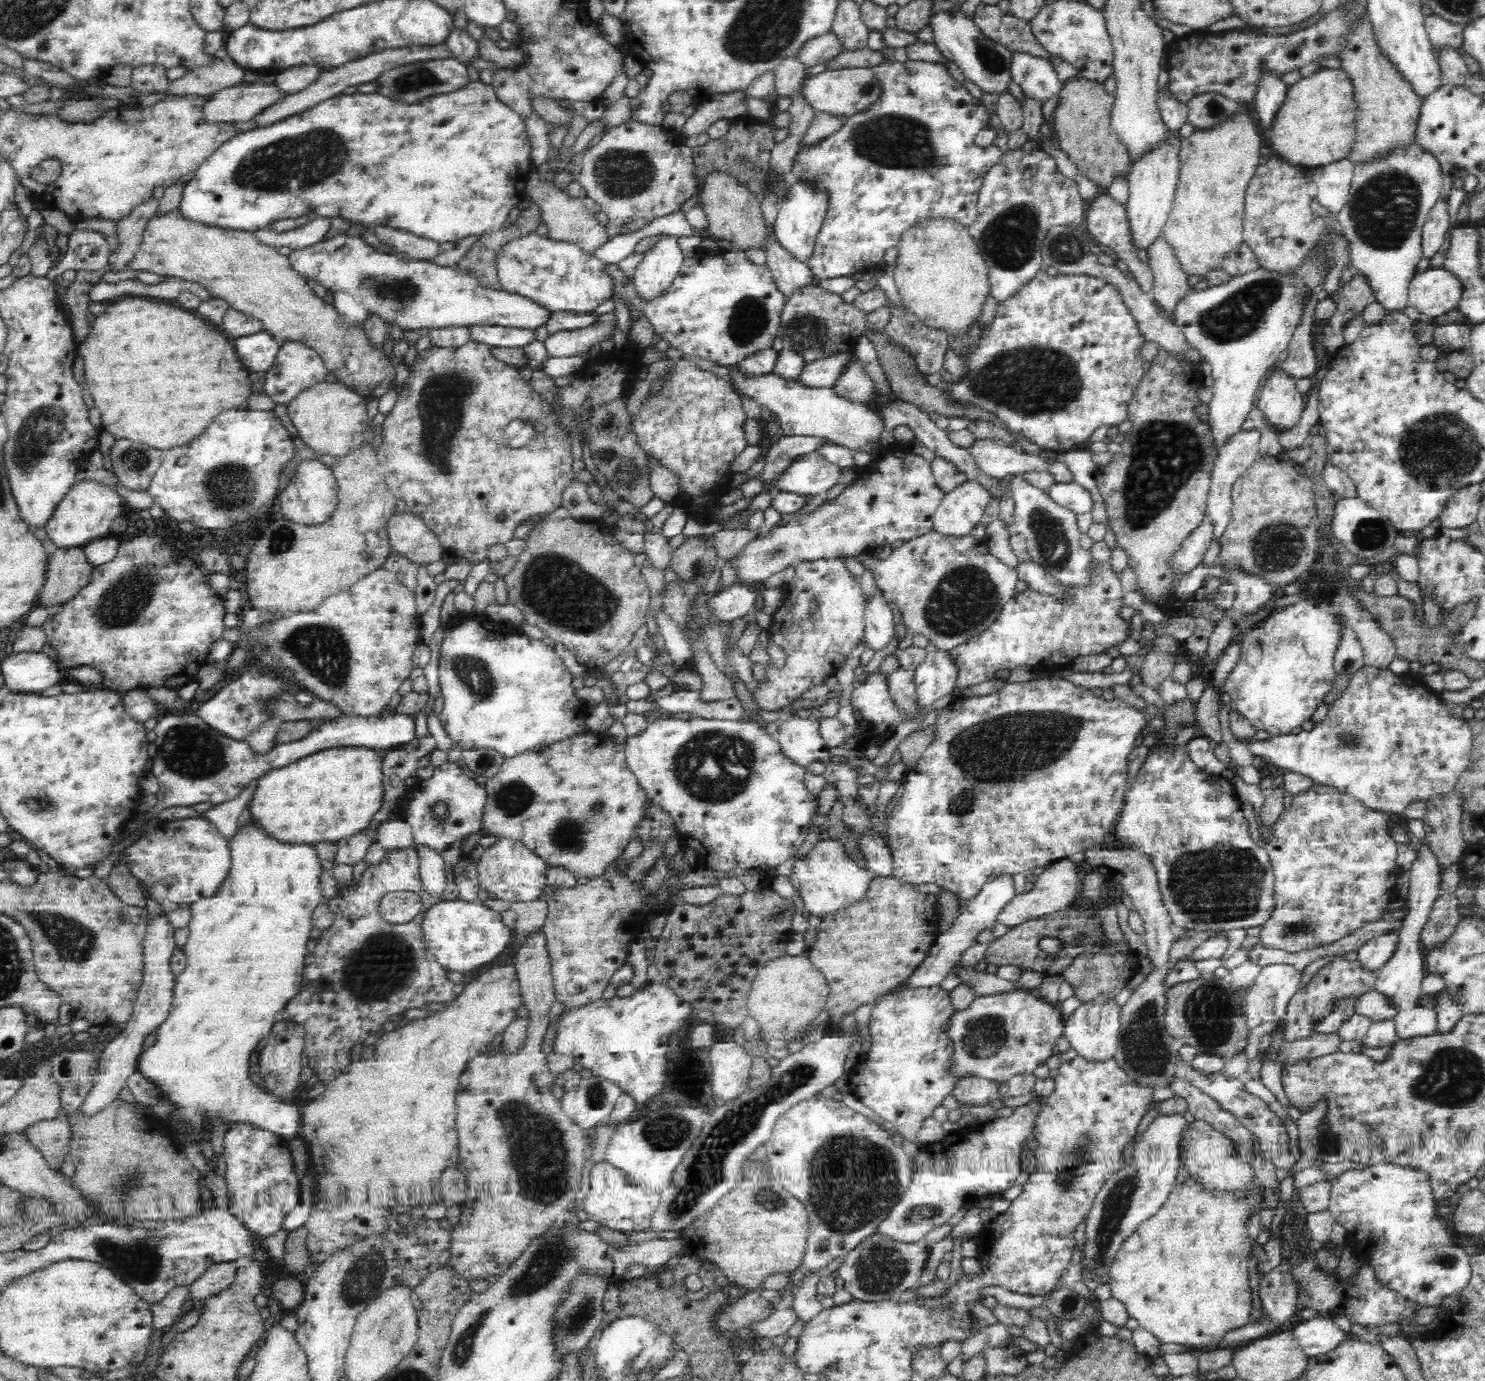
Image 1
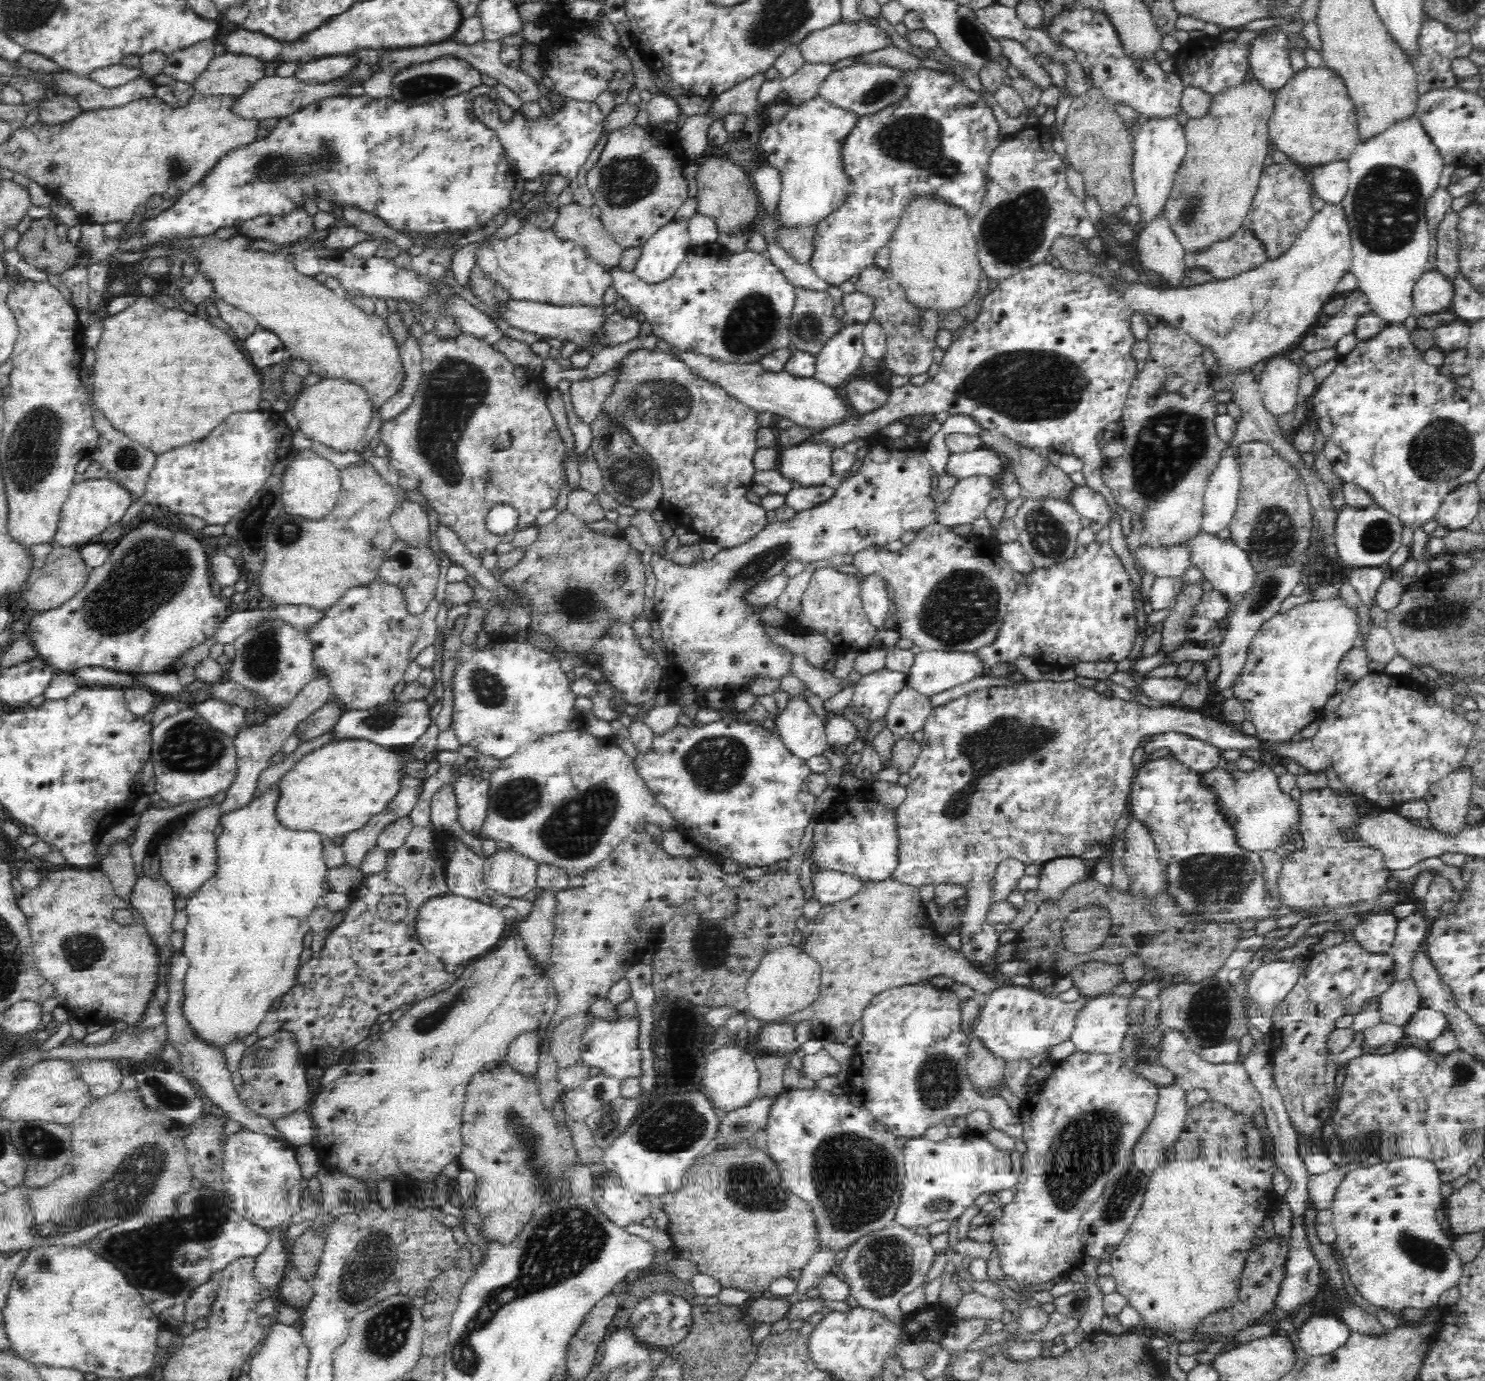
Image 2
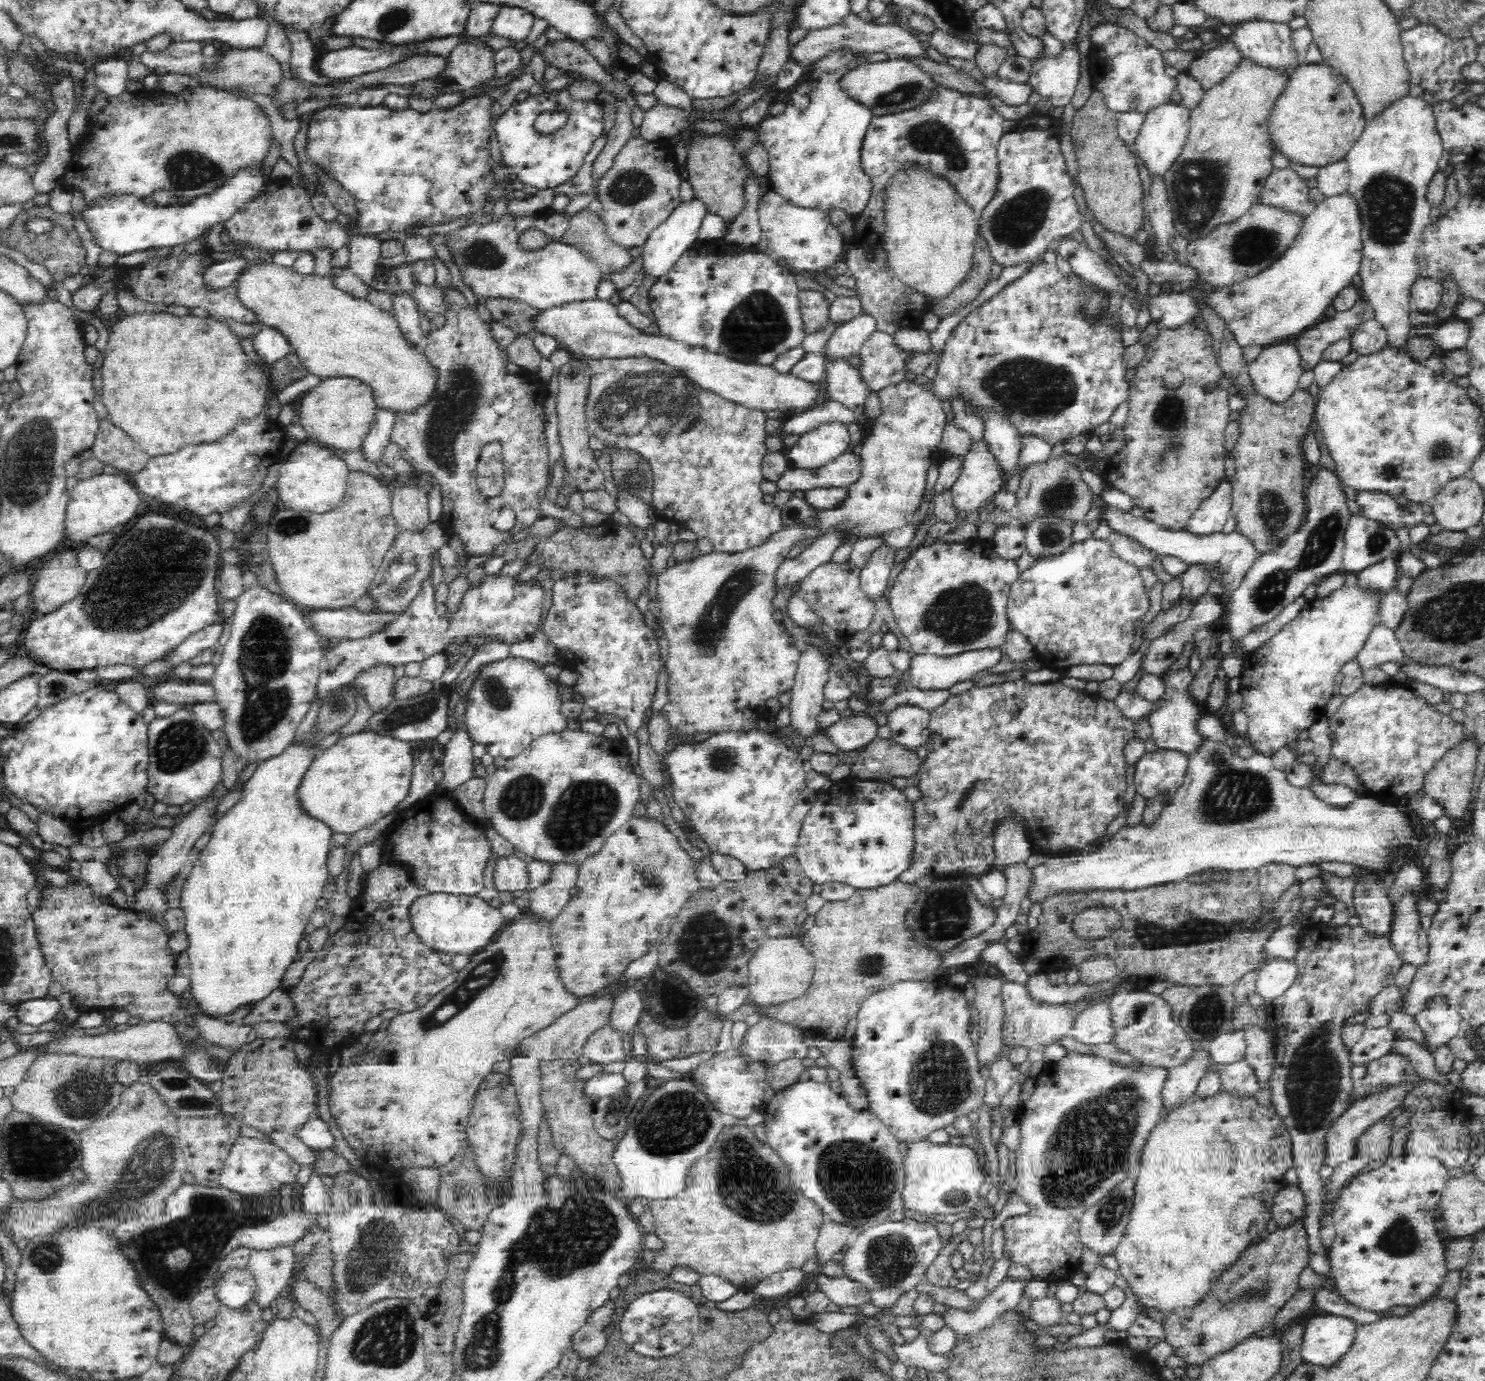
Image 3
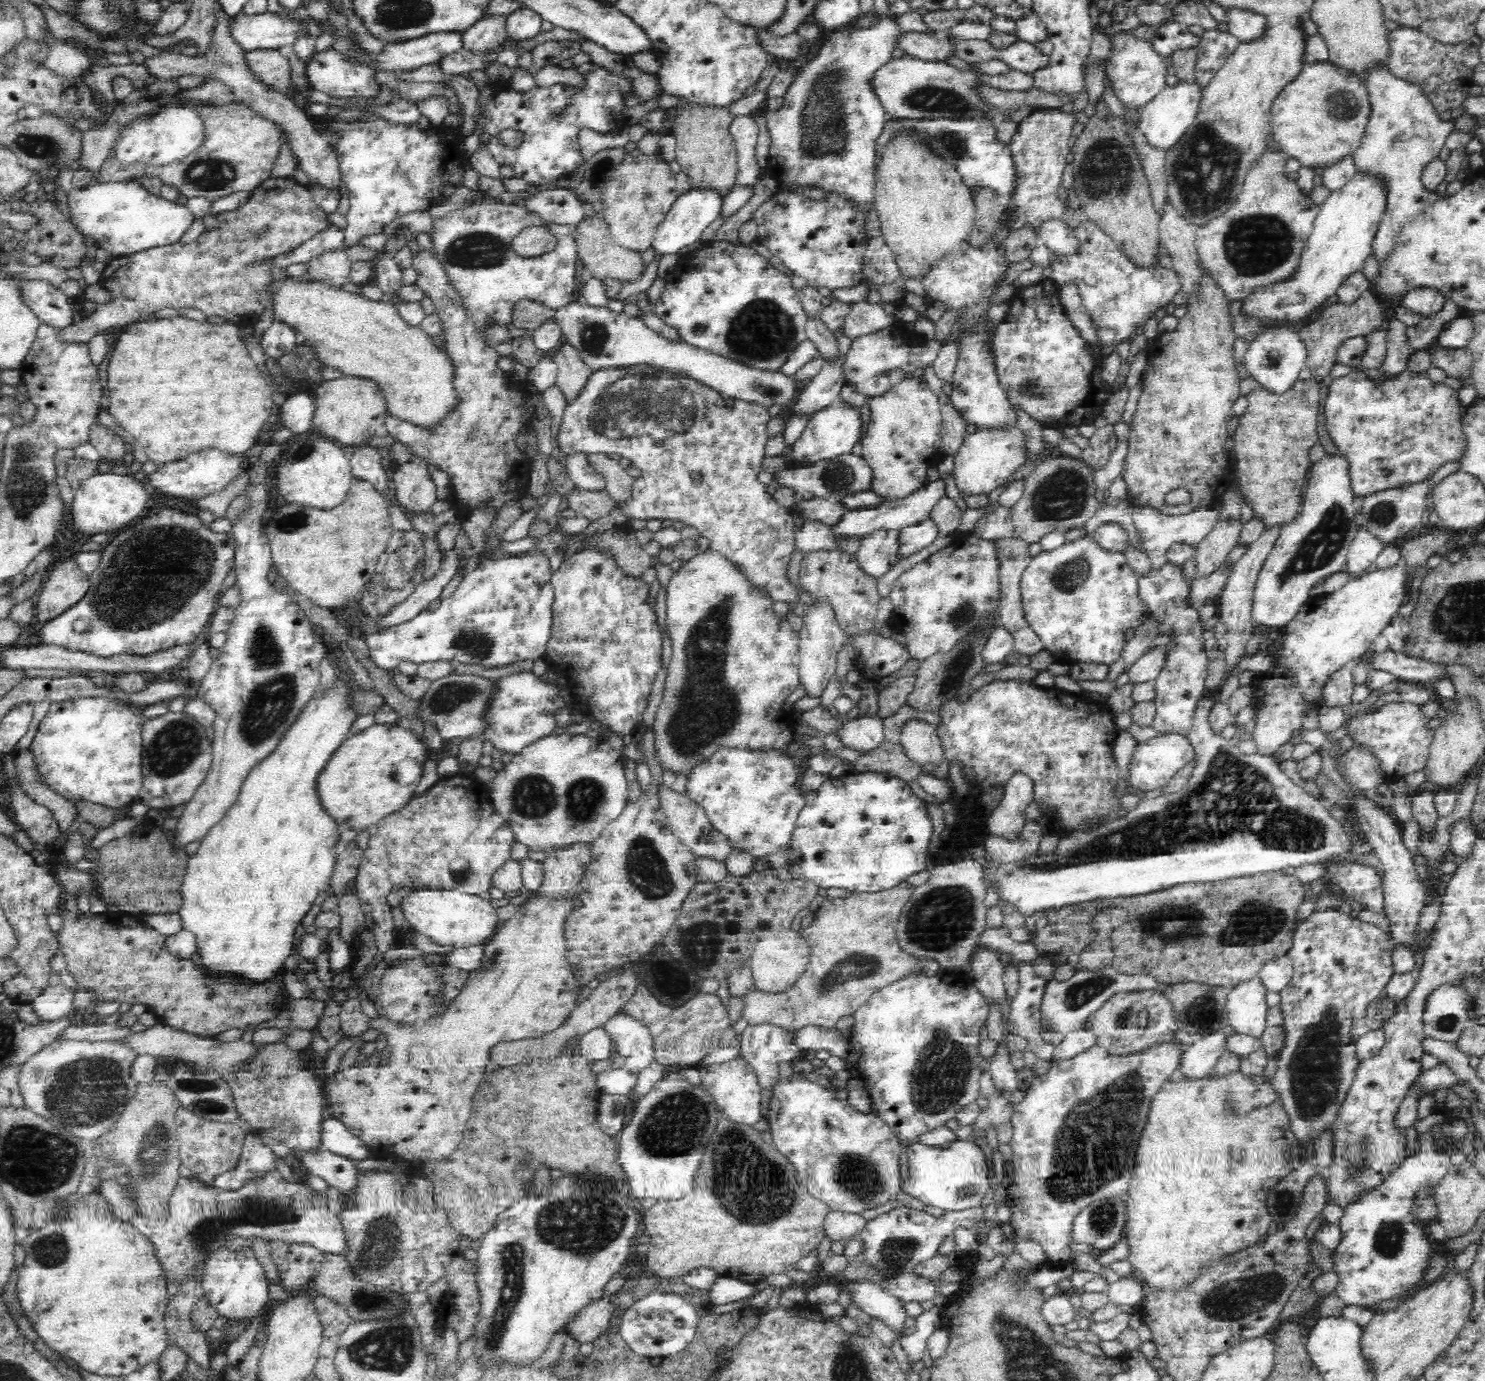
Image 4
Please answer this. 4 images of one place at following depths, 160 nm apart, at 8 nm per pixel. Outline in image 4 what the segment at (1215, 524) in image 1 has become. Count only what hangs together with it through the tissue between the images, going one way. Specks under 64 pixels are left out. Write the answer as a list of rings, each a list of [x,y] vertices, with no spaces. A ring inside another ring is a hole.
[[[1150,506],[1134,507],[1132,518],[1138,532],[1138,550],[1146,554],[1152,567],[1161,567],[1167,561],[1167,551],[1172,544],[1188,543],[1196,548],[1197,544],[1212,530],[1218,508],[1198,508],[1185,515],[1167,515]]]

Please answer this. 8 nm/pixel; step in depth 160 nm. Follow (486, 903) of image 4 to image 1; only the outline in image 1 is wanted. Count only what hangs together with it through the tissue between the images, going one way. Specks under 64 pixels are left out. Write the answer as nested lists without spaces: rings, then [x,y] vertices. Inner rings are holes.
[[[461,899],[435,903],[424,914],[421,929],[431,958],[442,964],[447,972],[469,972],[493,960],[496,962],[510,940],[510,929],[502,922],[500,912],[491,910],[481,902],[465,902]]]

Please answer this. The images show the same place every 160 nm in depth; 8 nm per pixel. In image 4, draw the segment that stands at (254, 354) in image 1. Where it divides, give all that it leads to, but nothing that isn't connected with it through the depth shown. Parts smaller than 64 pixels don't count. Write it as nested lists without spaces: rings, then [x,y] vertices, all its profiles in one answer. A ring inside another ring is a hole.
[[[274,321],[273,324],[262,334],[260,344],[266,358],[280,358],[294,350],[299,344],[300,338],[297,331],[286,322]]]

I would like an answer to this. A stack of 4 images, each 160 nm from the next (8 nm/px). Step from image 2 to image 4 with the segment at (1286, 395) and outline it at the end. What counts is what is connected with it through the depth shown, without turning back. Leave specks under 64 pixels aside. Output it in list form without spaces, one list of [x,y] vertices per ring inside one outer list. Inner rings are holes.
[[[1263,324],[1258,336],[1249,342],[1244,364],[1251,377],[1265,389],[1282,394],[1298,380],[1298,375],[1306,367],[1307,349],[1305,342],[1288,326],[1268,326]]]

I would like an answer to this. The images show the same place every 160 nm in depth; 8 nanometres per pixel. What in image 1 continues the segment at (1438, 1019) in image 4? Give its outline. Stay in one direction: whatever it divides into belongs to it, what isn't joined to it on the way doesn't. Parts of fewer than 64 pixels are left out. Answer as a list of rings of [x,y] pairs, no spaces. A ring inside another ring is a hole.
[[[1420,1004],[1414,1008],[1400,1011],[1394,1016],[1398,1039],[1408,1040],[1420,1036],[1430,1036],[1437,1032],[1437,1014]]]

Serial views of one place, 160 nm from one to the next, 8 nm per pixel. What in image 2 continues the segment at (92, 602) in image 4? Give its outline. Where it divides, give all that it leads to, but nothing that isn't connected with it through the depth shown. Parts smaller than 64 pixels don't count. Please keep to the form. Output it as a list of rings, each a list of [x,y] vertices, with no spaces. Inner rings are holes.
[[[142,522],[140,526],[134,526],[134,530],[126,530],[126,534],[122,534],[122,538],[118,538],[118,544],[111,545],[106,563],[90,570],[84,586],[70,600],[65,601],[54,610],[34,614],[29,621],[30,625],[26,629],[26,634],[30,638],[37,657],[50,665],[56,672],[71,674],[74,672],[75,674],[76,670],[80,670],[84,666],[102,666],[106,670],[124,673],[170,671],[174,668],[172,664],[175,660],[178,660],[186,650],[206,642],[214,629],[220,626],[220,623],[228,616],[225,600],[212,593],[212,584],[210,584],[210,576],[208,576],[209,568],[210,564],[208,564],[208,558],[206,558],[206,548],[202,544],[202,536],[198,538],[198,534],[190,534],[190,530],[174,530],[174,526],[158,526],[158,522]]]

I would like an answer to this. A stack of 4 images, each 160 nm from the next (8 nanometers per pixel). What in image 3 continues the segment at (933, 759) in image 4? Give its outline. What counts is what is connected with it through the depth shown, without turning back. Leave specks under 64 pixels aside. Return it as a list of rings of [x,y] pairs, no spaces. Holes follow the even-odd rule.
[[[910,704],[896,706],[887,713],[887,726],[890,728],[891,739],[902,748],[916,752],[920,746],[930,740],[930,713],[922,707]]]

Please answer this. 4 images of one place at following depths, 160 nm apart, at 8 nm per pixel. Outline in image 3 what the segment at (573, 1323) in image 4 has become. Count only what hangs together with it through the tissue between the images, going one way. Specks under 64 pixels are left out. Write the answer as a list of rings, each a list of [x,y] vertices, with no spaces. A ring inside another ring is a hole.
[[[607,1300],[597,1310],[592,1310],[590,1316],[586,1320],[586,1324],[580,1328],[571,1338],[571,1348],[580,1353],[580,1358],[592,1359],[598,1356],[606,1344],[606,1326],[604,1324],[606,1318],[610,1318],[614,1314],[614,1304],[612,1300]]]

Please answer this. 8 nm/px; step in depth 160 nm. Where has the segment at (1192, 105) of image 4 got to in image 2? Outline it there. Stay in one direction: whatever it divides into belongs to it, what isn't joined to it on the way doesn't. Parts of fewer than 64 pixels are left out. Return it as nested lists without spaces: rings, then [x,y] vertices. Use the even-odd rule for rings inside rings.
[[[1172,116],[1147,119],[1138,126],[1133,135],[1132,180],[1142,228],[1153,219],[1155,214],[1163,210],[1173,185],[1174,175],[1186,156],[1187,146],[1185,128],[1182,128],[1182,124]]]

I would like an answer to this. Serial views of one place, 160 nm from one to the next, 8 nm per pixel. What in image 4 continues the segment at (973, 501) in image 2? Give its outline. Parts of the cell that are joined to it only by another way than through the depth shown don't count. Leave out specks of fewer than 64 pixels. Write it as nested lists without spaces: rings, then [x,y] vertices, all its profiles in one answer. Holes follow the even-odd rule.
[[[1017,426],[978,429],[966,436],[964,443],[954,455],[953,476],[960,494],[985,494],[1002,486],[1008,477],[1028,461],[1027,432]]]

